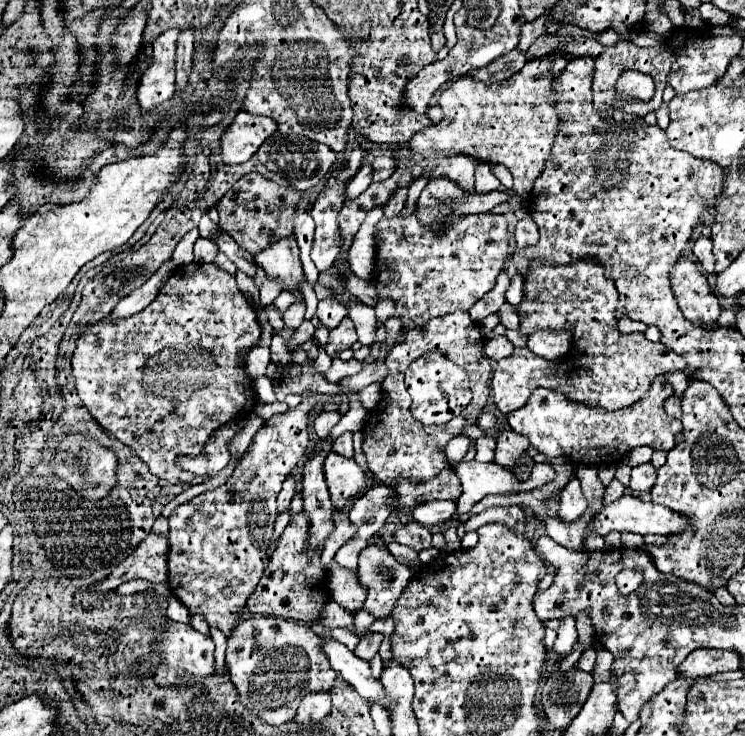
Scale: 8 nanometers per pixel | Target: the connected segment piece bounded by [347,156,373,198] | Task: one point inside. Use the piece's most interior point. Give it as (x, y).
(359, 182)

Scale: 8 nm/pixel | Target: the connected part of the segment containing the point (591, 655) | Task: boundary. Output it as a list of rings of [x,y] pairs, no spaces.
[[[589,648],[589,650],[585,650],[583,654],[581,654],[581,658],[579,658],[579,668],[581,670],[585,670],[585,672],[591,672],[593,670],[593,664],[595,664],[595,650],[593,648]]]

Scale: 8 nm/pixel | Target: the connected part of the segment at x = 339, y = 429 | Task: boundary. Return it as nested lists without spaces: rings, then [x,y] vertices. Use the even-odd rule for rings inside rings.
[[[343,390],[343,392],[351,394],[351,408],[349,408],[349,412],[347,412],[347,414],[339,420],[339,424],[331,428],[331,432],[329,432],[329,436],[327,436],[325,440],[329,440],[329,438],[331,438],[331,440],[335,440],[335,438],[339,438],[343,432],[363,430],[363,426],[365,426],[365,420],[367,420],[367,410],[361,406],[361,402],[357,400],[355,392],[351,392],[351,390]]]

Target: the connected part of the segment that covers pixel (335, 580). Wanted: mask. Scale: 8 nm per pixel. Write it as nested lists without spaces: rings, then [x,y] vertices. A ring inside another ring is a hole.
[[[335,562],[331,564],[329,572],[333,574],[333,578],[329,578],[331,598],[339,602],[345,610],[359,610],[367,594],[365,588],[359,584],[359,578],[347,568],[337,566]]]

